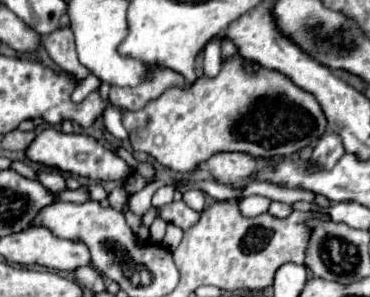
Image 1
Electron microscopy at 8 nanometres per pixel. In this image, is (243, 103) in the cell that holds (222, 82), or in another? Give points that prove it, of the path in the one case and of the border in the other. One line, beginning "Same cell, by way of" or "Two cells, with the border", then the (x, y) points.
Same cell, by way of (237, 88)

